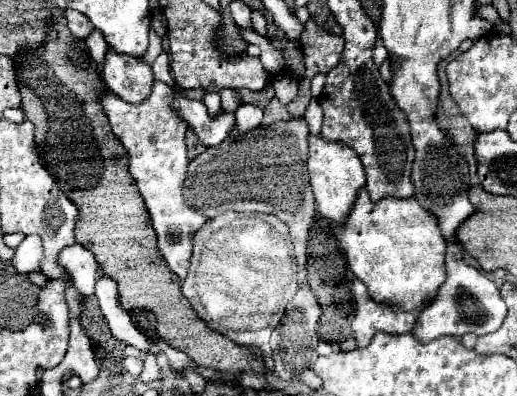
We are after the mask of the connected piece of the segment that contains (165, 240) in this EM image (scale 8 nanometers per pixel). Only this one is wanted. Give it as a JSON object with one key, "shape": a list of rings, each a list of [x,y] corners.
{"shape":[[[156,81],[152,89],[152,97],[138,105],[122,101],[118,95],[110,93],[108,89],[100,95],[100,99],[114,135],[120,139],[120,143],[124,145],[130,157],[128,161],[130,175],[134,177],[136,187],[144,197],[148,215],[152,219],[152,227],[156,231],[158,251],[164,263],[168,265],[168,269],[174,275],[178,275],[178,279],[182,281],[188,273],[188,265],[192,257],[192,235],[210,219],[198,213],[194,207],[186,205],[186,199],[182,197],[184,179],[190,163],[184,143],[186,127],[182,125],[182,121],[178,121],[176,113],[170,109],[168,93],[172,93],[172,89]]]}

